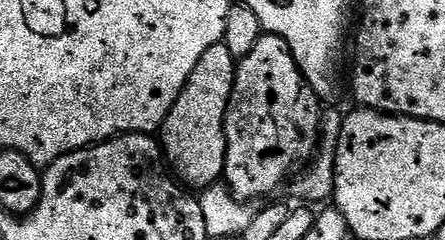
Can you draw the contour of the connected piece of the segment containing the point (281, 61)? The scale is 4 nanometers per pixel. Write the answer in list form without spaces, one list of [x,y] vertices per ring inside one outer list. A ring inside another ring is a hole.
[[[264,35],[247,57],[237,62],[234,90],[226,108],[224,181],[230,192],[247,203],[276,192],[286,176],[288,181],[299,166],[315,156],[323,121],[323,106],[303,79],[289,43]]]

